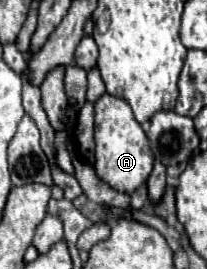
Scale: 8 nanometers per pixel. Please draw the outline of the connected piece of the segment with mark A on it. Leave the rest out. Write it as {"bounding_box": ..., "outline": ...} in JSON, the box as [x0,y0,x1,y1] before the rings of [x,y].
{"bounding_box":[95,94,153,194],"outline":[[[103,94],[95,104],[95,174],[109,184],[113,190],[123,194],[133,194],[143,186],[153,168],[153,154],[149,150],[149,140],[133,118],[131,106],[111,94]]]}

